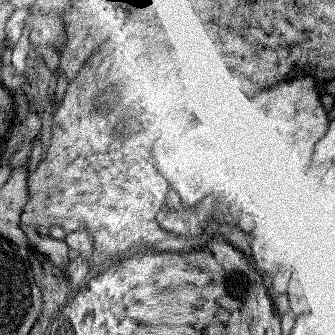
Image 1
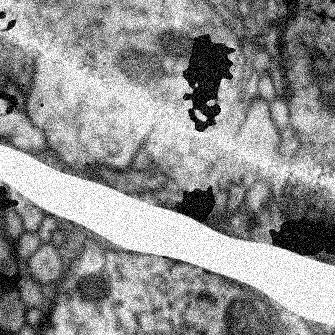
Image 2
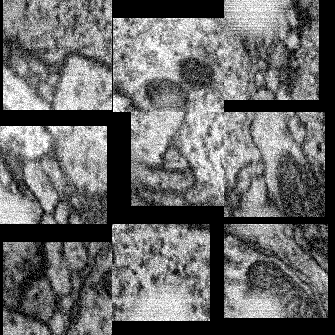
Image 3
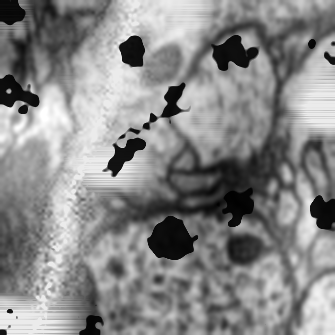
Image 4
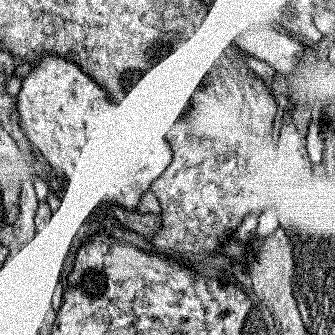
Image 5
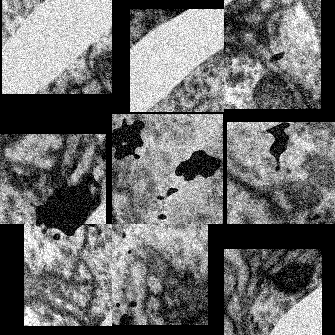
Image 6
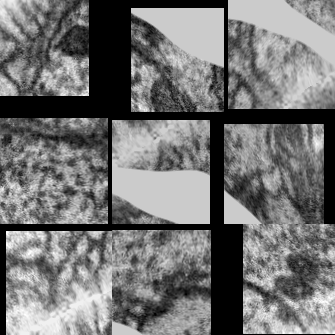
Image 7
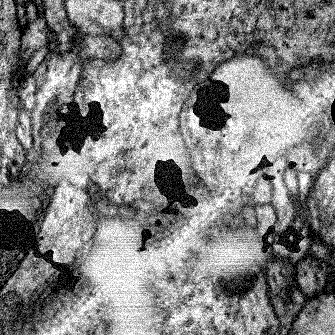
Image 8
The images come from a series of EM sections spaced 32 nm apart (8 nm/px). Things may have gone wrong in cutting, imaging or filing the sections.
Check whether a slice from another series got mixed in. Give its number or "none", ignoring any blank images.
none

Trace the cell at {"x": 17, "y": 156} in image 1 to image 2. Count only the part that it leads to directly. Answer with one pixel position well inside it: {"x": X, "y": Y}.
{"x": 267, "y": 90}

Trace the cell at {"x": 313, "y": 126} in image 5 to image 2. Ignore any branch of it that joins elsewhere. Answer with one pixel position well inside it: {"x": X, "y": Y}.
{"x": 280, "y": 107}

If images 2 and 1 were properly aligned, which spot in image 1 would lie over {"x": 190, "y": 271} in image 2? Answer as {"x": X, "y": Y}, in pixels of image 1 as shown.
{"x": 102, "y": 285}

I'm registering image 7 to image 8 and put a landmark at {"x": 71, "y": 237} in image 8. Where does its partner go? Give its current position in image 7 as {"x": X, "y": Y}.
{"x": 177, "y": 54}

